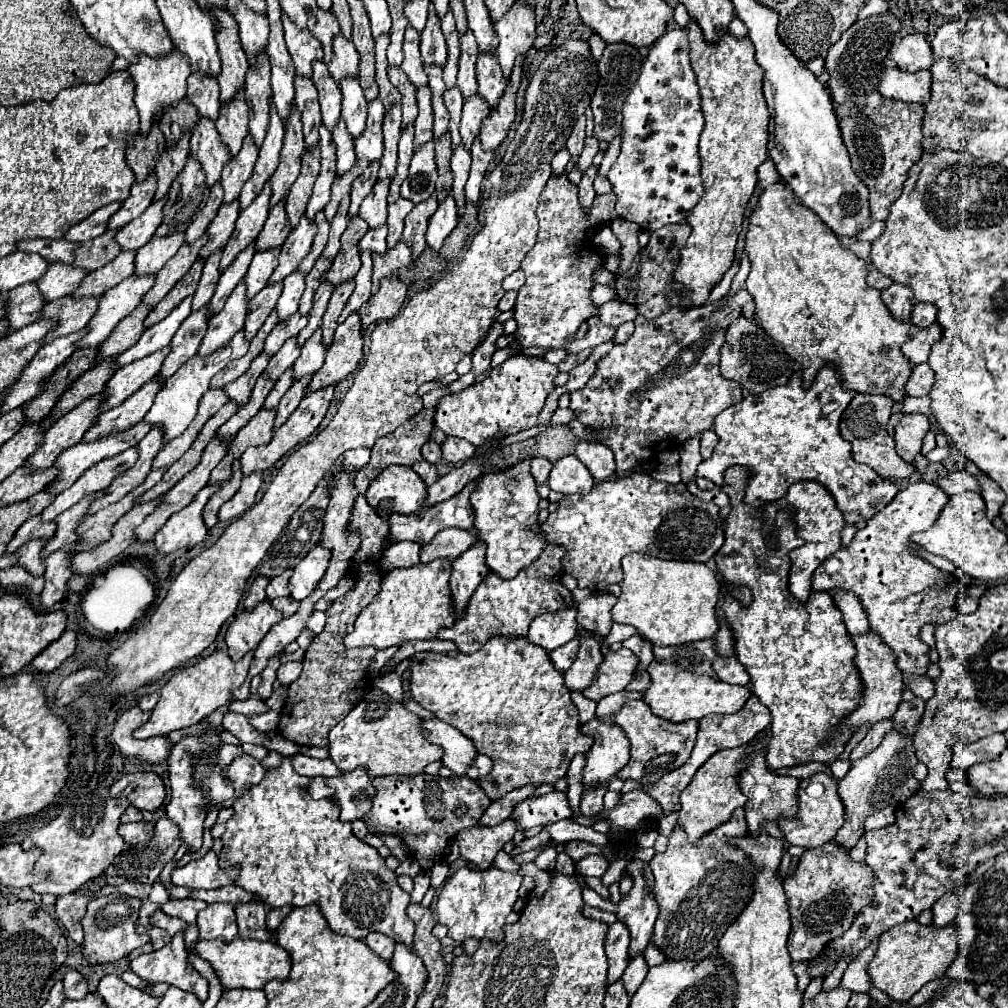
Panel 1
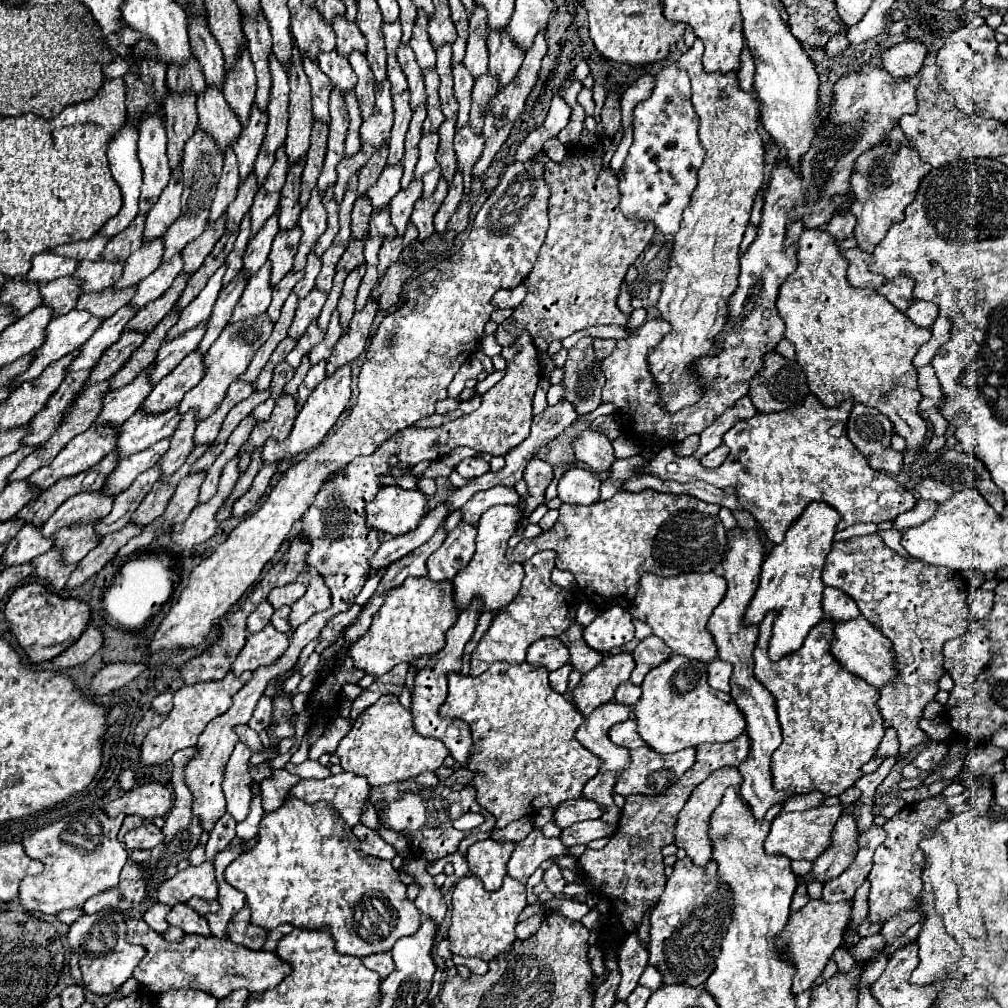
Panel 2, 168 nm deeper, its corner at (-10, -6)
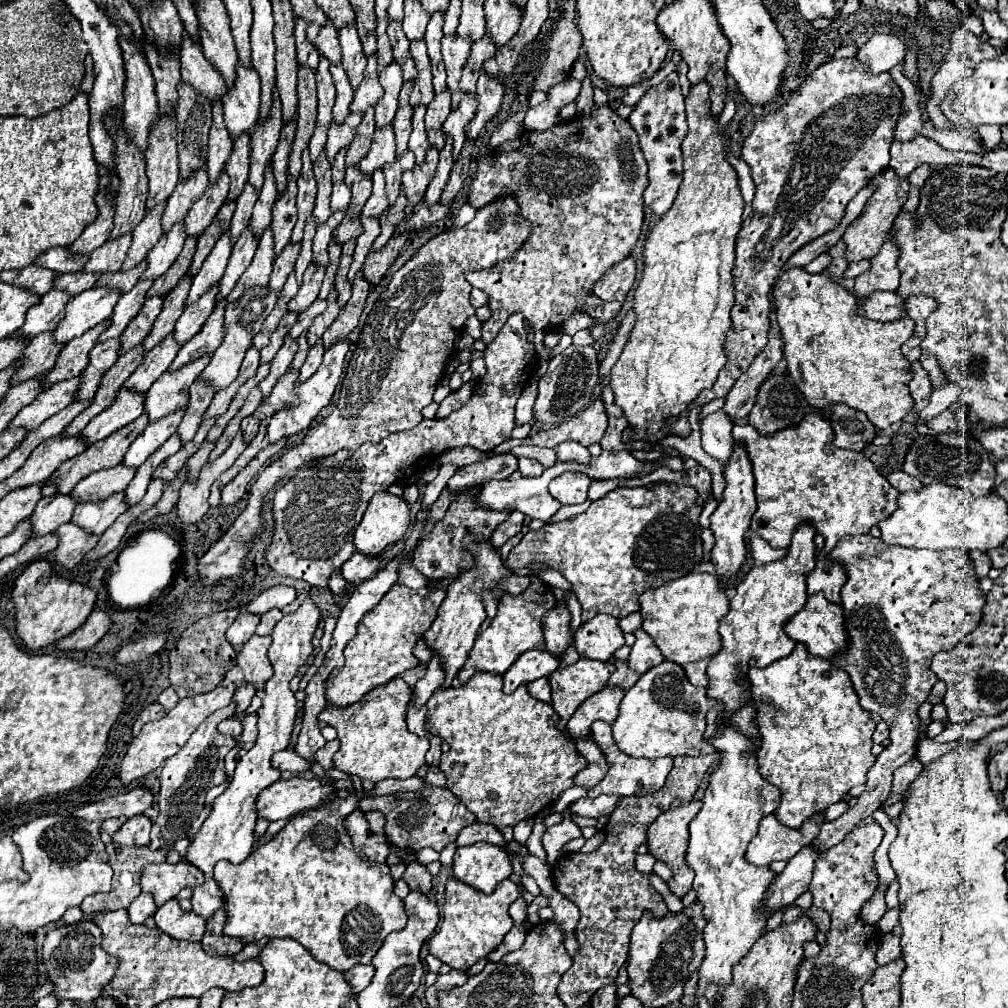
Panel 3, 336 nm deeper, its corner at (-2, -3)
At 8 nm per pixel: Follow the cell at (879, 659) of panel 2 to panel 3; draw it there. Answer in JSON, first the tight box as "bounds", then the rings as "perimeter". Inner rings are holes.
{"bounds":[785,592,847,660],"perimeter":[[[821,592],[809,596],[807,604],[791,620],[787,620],[785,632],[795,642],[805,644],[809,648],[809,652],[819,656],[819,658],[831,660],[835,654],[839,654],[841,650],[847,648],[847,632],[845,632],[845,626],[843,626],[843,610],[841,610],[841,606],[827,602]]]}

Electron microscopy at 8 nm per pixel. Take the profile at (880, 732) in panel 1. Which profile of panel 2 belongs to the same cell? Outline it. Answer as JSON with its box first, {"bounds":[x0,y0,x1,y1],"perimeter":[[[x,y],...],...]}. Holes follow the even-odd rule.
{"bounds":[875,727,899,761],"perimeter":[[[889,727],[889,729],[885,731],[885,737],[883,737],[883,741],[881,741],[875,757],[879,757],[879,759],[883,761],[883,759],[887,759],[887,757],[895,757],[897,751],[899,751],[899,739],[897,739],[897,733]]]}

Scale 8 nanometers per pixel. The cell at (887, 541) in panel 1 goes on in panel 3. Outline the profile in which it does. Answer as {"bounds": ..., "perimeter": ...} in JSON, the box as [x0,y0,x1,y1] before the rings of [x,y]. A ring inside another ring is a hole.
{"bounds":[811,534,985,852],"perimeter":[[[863,534],[863,536],[843,538],[829,554],[829,558],[845,562],[847,576],[849,576],[847,584],[841,590],[841,608],[845,616],[847,638],[851,640],[851,644],[847,644],[847,652],[835,656],[833,666],[849,672],[849,678],[853,682],[861,706],[867,712],[879,714],[887,722],[891,730],[889,736],[891,744],[885,746],[885,750],[877,756],[877,762],[869,768],[867,784],[865,784],[867,790],[859,796],[857,804],[837,820],[823,824],[819,836],[811,842],[811,846],[817,852],[829,850],[831,846],[839,844],[845,838],[845,834],[849,834],[857,826],[857,822],[869,818],[887,798],[891,790],[893,772],[905,762],[909,762],[917,752],[917,726],[919,726],[917,708],[927,700],[933,684],[937,682],[937,676],[929,668],[931,658],[941,650],[955,648],[955,644],[959,644],[975,628],[985,606],[985,592],[979,588],[979,580],[973,570],[973,560],[969,552],[963,552],[963,548],[955,548],[955,550],[953,548],[951,550],[891,548],[889,544],[885,544],[879,538],[873,538],[871,534]]]}

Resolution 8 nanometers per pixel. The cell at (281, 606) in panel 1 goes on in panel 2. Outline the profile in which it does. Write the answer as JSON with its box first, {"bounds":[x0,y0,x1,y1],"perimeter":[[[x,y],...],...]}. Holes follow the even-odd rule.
{"bounds":[271,607,291,635],"perimeter":[[[279,607],[279,609],[275,609],[275,613],[273,613],[273,619],[271,619],[271,623],[275,625],[275,627],[279,627],[279,631],[281,633],[287,633],[287,635],[291,635],[291,625],[289,625],[289,607]]]}

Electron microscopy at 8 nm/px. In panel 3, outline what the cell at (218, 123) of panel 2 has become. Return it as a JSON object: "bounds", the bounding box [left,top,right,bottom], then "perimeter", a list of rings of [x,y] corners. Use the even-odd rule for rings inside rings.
{"bounds":[179,32,227,100],"perimeter":[[[183,32],[183,48],[179,50],[181,62],[181,80],[191,84],[197,92],[207,96],[209,100],[221,98],[227,92],[227,84],[223,76],[211,66],[211,62],[203,56],[201,46]]]}

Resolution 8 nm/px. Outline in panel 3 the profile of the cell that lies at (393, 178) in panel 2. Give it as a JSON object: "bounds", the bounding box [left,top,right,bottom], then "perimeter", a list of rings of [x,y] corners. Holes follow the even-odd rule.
{"bounds":[359,128,395,174],"perimeter":[[[375,128],[373,134],[373,142],[369,152],[361,158],[359,168],[363,168],[363,172],[371,174],[377,168],[383,168],[385,164],[395,160],[395,134],[393,128]]]}

